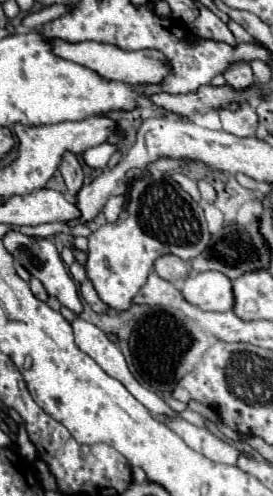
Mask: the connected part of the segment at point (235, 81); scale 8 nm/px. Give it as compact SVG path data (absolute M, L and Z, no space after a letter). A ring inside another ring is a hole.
M233 64L233 68L229 68L229 72L225 72L223 76L227 84L235 90L247 90L255 84L255 76L249 64Z

